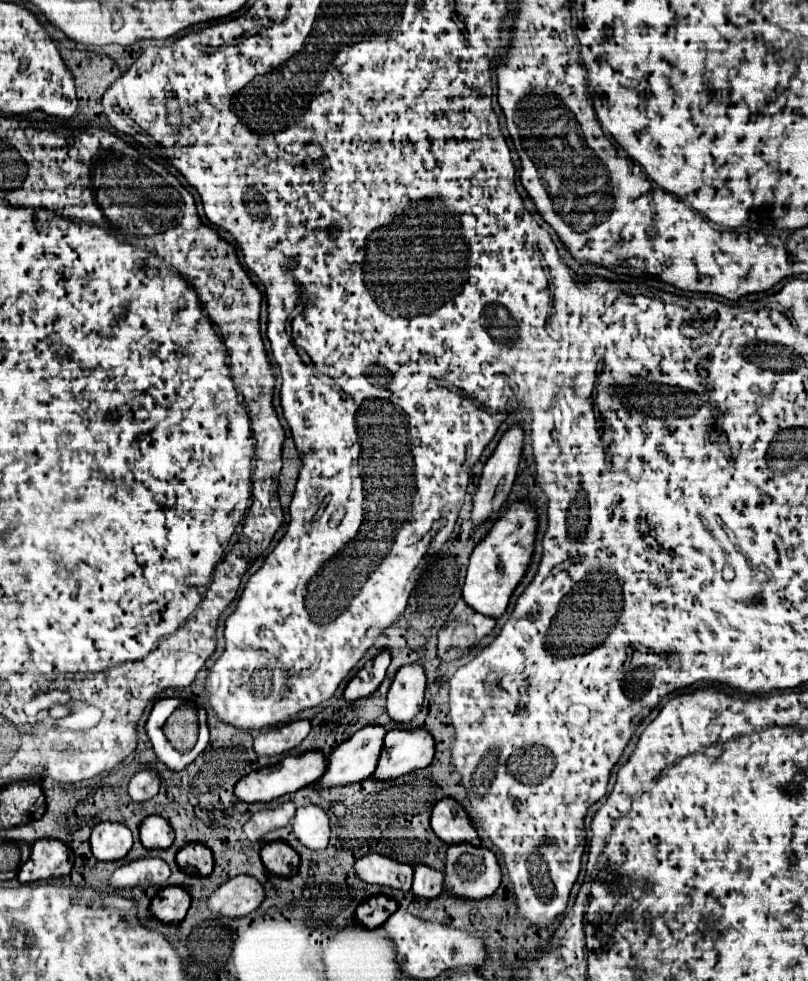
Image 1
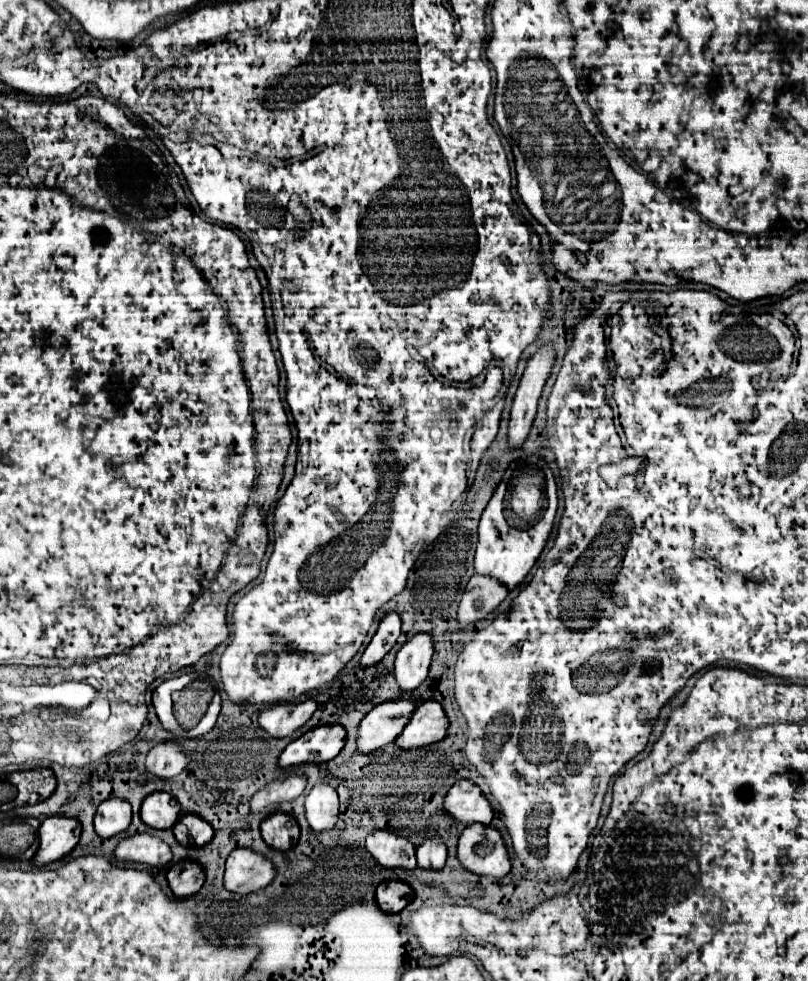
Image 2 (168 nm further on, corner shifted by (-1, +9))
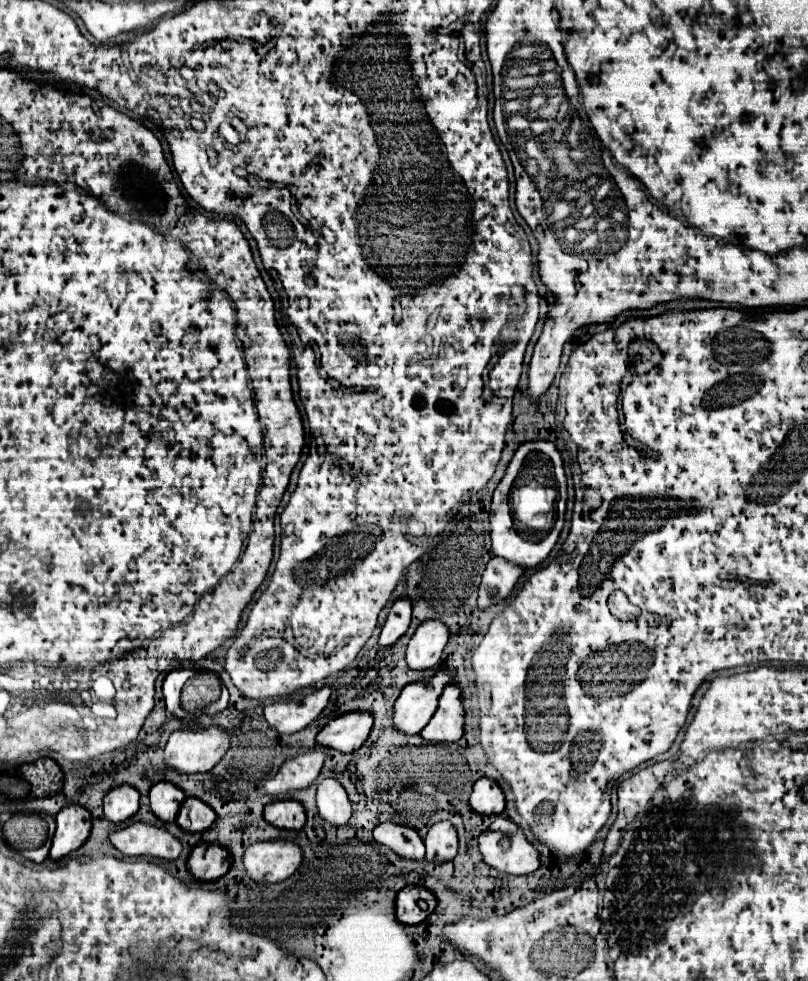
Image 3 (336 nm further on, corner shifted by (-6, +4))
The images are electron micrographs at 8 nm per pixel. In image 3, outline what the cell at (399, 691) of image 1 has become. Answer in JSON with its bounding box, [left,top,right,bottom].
[406,620,448,670]

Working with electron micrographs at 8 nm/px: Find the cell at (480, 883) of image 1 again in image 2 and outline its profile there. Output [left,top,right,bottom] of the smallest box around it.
[457,825,511,879]

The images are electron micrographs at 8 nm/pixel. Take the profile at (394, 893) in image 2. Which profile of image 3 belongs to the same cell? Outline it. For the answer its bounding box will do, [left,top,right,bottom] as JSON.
[396,886,436,924]

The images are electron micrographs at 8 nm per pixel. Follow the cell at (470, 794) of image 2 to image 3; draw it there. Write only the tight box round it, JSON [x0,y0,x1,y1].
[470,778,506,814]

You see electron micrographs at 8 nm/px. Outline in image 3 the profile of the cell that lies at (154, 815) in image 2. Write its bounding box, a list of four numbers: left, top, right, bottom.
[150,782,186,822]

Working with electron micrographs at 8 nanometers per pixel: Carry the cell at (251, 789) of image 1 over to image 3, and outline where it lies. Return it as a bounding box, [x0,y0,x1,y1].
[316,710,374,754]

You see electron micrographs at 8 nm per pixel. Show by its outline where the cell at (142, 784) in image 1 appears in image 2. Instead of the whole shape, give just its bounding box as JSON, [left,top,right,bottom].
[145,743,187,779]

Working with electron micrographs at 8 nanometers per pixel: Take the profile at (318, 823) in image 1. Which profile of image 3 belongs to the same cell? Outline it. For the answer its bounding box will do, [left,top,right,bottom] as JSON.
[318,778,352,826]

